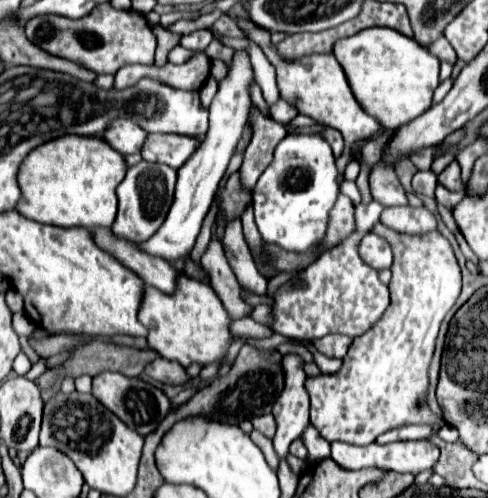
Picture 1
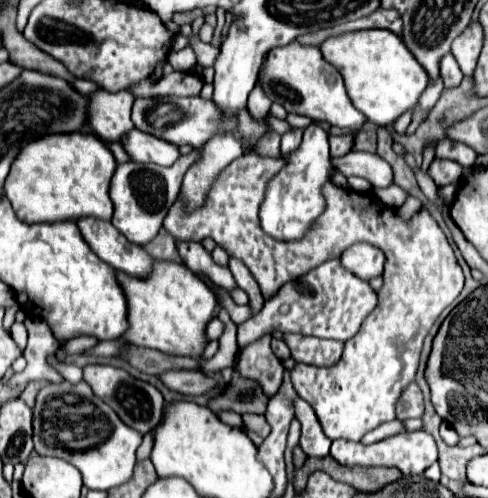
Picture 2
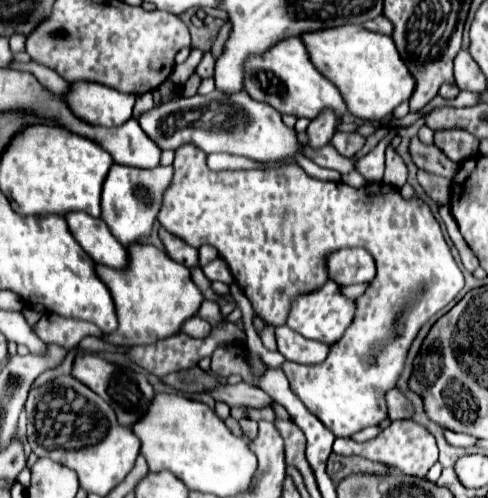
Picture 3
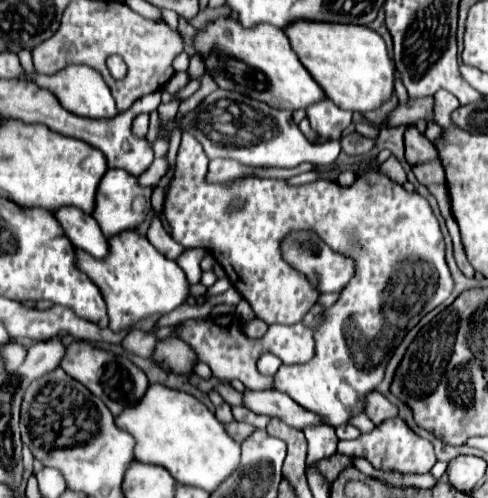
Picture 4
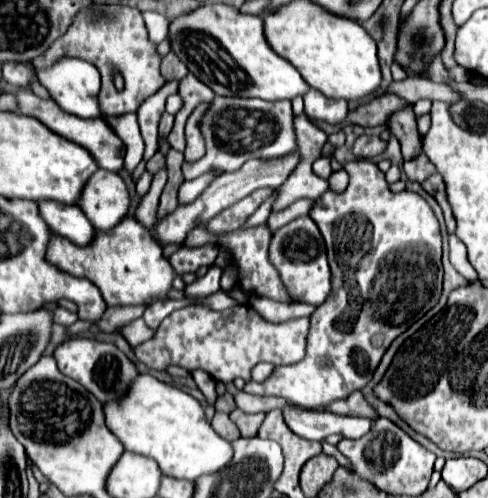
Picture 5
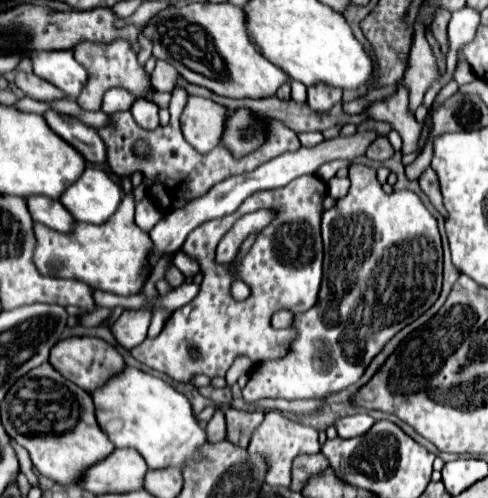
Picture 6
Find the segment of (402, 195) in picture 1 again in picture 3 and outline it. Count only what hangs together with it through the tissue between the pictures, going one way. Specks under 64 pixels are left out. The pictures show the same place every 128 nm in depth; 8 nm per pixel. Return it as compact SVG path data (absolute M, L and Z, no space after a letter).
M218 88L208 96L192 96L192 98L176 98L172 102L164 102L158 108L152 108L150 112L140 116L140 128L156 142L160 150L176 150L182 144L196 144L206 154L212 152L228 152L236 156L244 156L262 164L282 164L290 162L296 154L304 154L312 162L316 162L322 168L338 170L340 174L346 174L354 170L356 158L344 158L332 148L332 144L326 144L324 148L308 148L298 142L298 134L294 128L288 128L282 122L282 114L278 114L270 104L258 102L250 98L244 90L236 94L220 92Z

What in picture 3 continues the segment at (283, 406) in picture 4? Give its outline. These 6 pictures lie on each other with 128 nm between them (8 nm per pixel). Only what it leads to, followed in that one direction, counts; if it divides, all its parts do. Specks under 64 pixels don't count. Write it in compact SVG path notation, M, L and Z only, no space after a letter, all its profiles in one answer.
M240 382L236 386L222 384L222 386L218 386L210 394L214 396L214 400L222 400L228 406L244 406L244 408L266 408L266 406L274 406L274 400L266 392L254 388L254 386L246 384L246 382Z

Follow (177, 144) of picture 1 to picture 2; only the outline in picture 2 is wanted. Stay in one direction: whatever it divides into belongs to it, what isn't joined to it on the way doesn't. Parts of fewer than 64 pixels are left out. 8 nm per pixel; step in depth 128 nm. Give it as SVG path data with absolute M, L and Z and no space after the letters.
M132 128L132 132L128 132L128 136L124 136L124 140L120 140L120 144L126 150L126 154L130 156L130 160L140 162L140 164L152 162L158 166L170 166L180 156L180 152L174 144L164 142L152 134L140 132L138 128Z

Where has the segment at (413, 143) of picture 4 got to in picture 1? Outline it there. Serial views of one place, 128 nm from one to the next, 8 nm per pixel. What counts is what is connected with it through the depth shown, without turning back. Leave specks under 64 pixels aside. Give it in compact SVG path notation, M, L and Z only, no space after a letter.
M454 160L452 164L448 164L448 166L438 174L438 182L440 182L444 188L448 188L448 190L462 190L462 188L464 188L464 184L462 184L462 180L460 180L460 166L458 166L456 160Z

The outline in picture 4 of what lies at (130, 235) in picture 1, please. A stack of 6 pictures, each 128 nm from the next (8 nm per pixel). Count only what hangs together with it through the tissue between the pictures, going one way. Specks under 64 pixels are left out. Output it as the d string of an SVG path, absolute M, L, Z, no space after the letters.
M108 170L98 184L96 210L92 212L92 216L100 224L100 230L104 232L104 236L110 238L114 234L120 234L122 230L136 228L144 220L146 212L150 210L150 196L152 196L152 190L138 186L136 176L130 176L124 170Z

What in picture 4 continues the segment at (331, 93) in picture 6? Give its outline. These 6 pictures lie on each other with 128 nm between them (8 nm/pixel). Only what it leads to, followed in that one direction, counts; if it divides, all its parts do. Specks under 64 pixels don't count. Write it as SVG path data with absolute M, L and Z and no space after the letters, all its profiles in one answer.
M324 98L306 108L306 118L320 138L340 138L352 122L352 112L340 110L332 100Z

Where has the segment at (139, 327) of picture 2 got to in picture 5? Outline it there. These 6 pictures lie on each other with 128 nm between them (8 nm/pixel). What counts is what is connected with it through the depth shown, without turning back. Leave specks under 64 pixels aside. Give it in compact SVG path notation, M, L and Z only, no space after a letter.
M126 216L108 232L96 230L96 236L88 246L76 246L60 234L52 234L52 240L48 242L48 260L62 268L62 272L92 280L108 306L134 306L164 300L174 280L174 270L162 256L162 246L152 238L150 230L132 216Z

